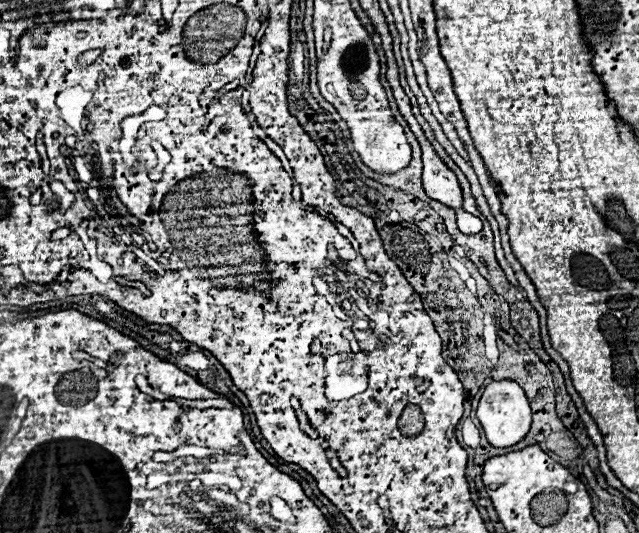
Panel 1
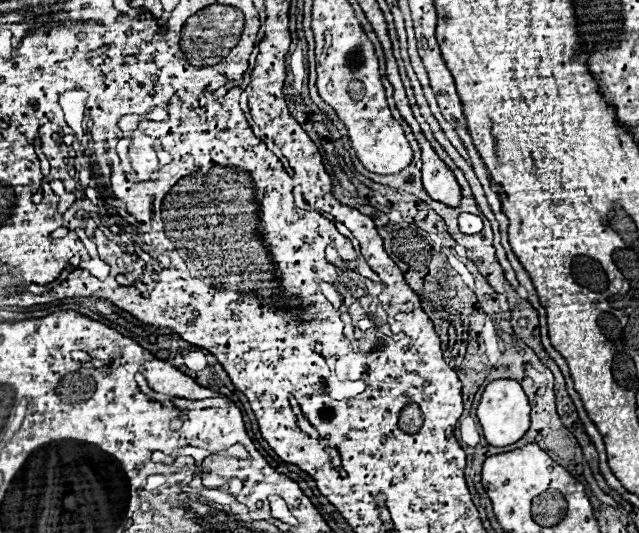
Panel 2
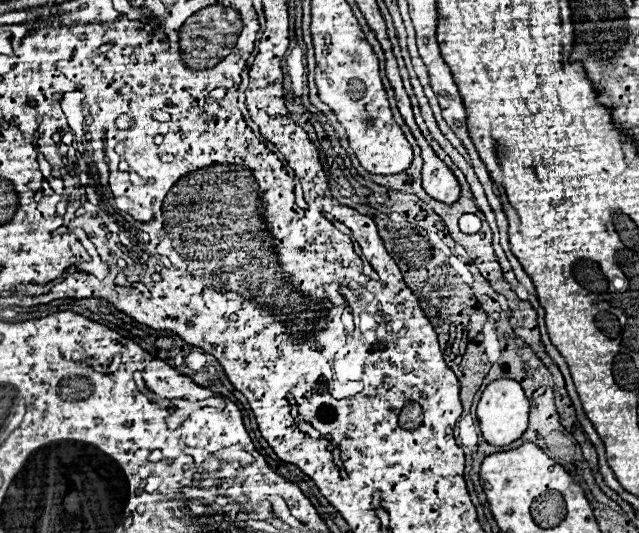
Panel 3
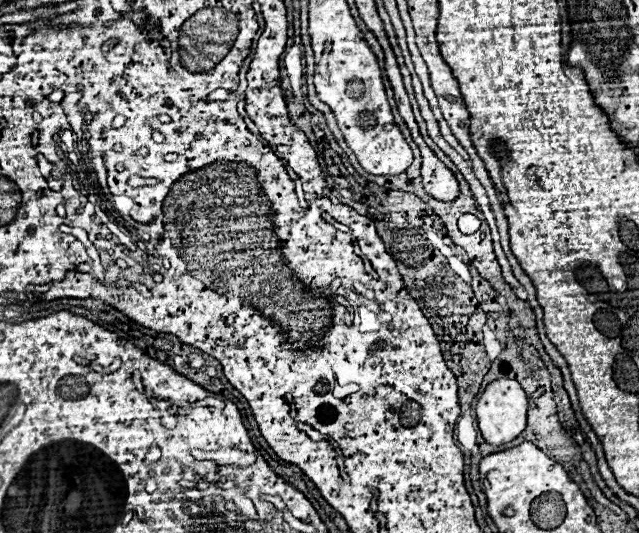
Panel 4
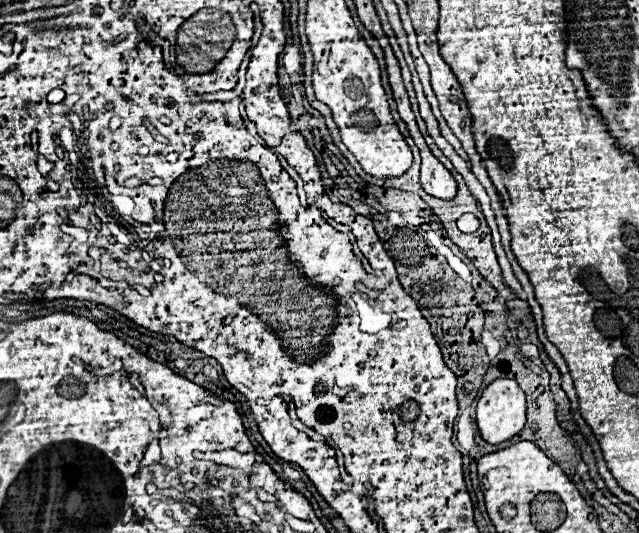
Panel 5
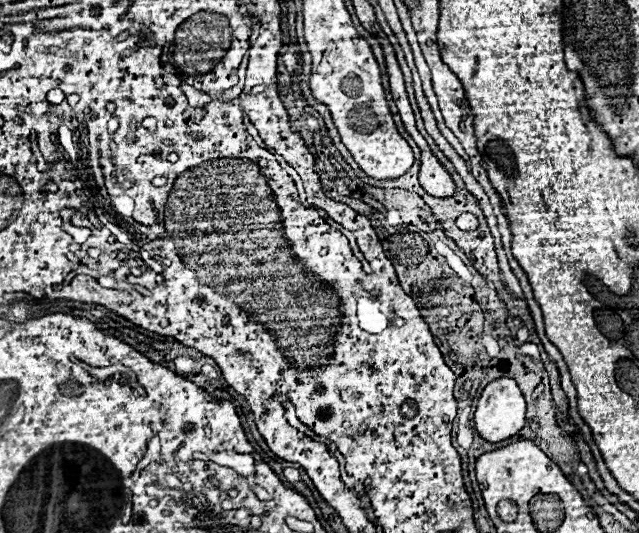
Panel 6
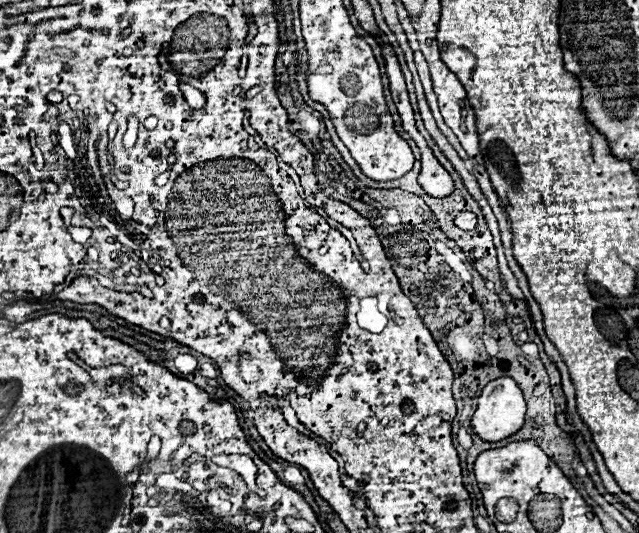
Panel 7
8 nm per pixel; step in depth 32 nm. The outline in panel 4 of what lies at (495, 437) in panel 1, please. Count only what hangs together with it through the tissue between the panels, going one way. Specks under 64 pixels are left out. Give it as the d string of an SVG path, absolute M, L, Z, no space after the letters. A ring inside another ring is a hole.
M498 378L490 382L476 404L476 418L478 418L478 426L484 440L492 446L512 442L526 428L526 410L528 410L528 400L516 380Z

